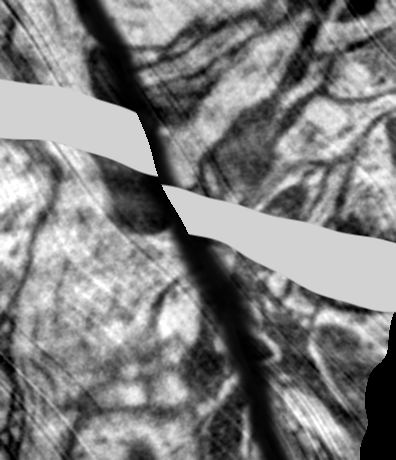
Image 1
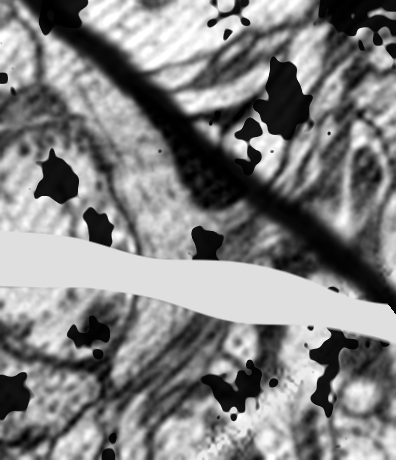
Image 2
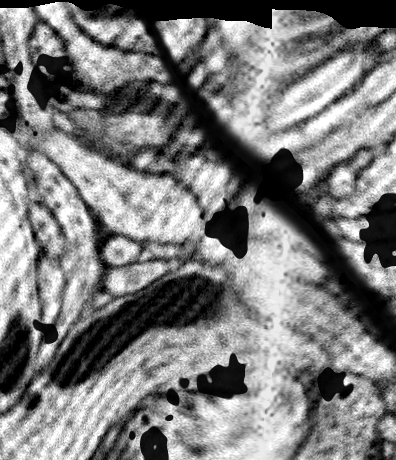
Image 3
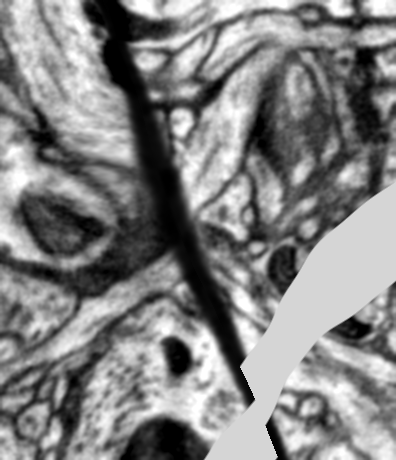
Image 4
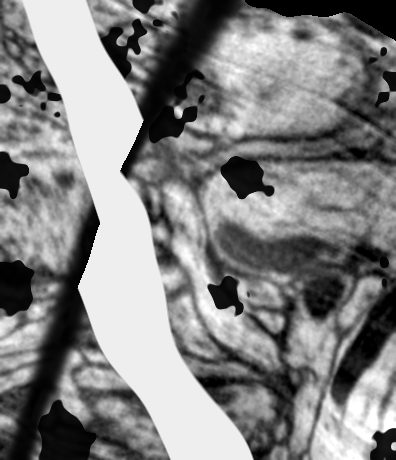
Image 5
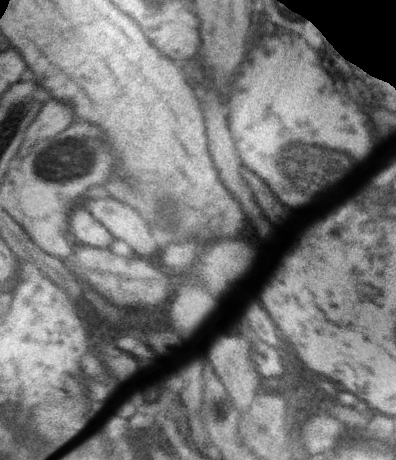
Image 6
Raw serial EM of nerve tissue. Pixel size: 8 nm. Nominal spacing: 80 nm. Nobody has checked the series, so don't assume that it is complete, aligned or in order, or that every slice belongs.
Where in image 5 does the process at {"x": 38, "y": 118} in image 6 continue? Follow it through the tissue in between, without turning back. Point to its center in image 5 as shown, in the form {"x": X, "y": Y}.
{"x": 368, "y": 287}

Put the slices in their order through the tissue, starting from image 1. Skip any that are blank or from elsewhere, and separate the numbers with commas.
1, 2, 3, 4, 5, 6

